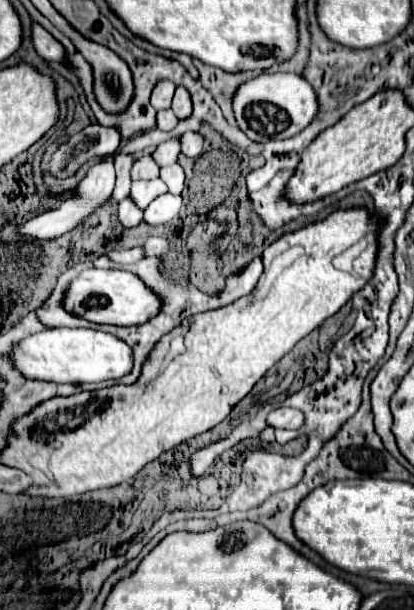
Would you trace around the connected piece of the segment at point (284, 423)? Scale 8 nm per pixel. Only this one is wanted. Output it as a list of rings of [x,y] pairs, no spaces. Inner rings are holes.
[[[279,407],[279,409],[273,409],[269,415],[267,415],[267,425],[269,427],[279,427],[279,429],[299,429],[301,423],[303,423],[303,413],[297,411],[297,409],[291,409],[291,407]]]

